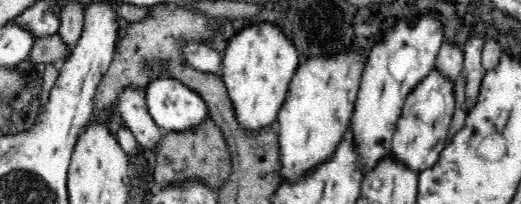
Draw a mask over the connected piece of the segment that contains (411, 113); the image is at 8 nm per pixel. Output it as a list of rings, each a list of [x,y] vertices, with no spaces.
[[[431,69],[429,74],[422,78],[421,82],[405,98],[401,114],[395,122],[391,142],[392,154],[397,161],[401,161],[419,174],[432,168],[445,148],[445,136],[449,132],[455,110],[454,83],[440,70]]]

